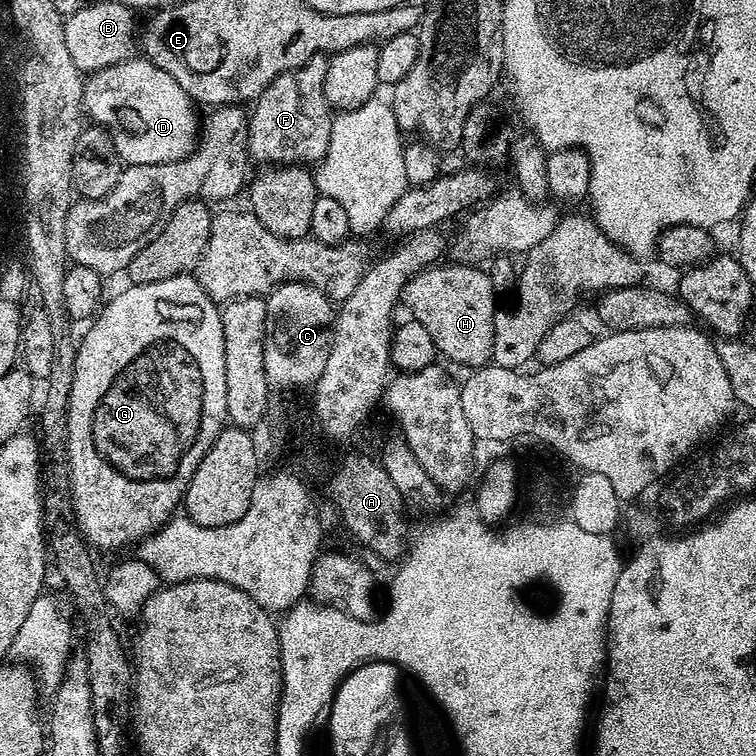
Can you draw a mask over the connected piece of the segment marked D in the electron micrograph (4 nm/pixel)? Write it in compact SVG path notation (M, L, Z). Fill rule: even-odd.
M147 58L123 60L120 64L91 73L84 85L84 110L93 125L102 126L111 136L116 155L125 165L169 164L175 160L185 160L198 147L202 124L198 116L196 120L197 105L188 97L188 92L182 90L182 86L178 86L170 74L166 74L166 70L150 63Z

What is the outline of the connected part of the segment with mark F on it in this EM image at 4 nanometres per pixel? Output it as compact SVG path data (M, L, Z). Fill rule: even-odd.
M323 55L315 56L310 62L274 78L266 90L254 102L256 109L251 109L248 118L248 155L253 161L261 160L264 166L283 166L298 164L301 166L316 166L324 159L330 146L330 134L334 119L333 109L326 98L326 70L328 60Z

